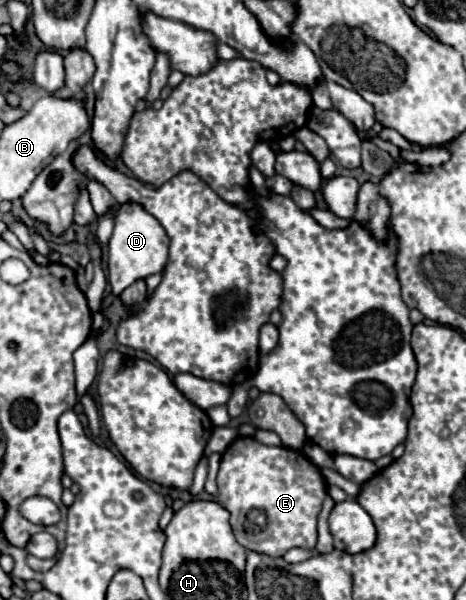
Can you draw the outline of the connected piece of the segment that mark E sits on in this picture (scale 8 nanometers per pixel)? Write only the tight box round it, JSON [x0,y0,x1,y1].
[218,436,326,556]

